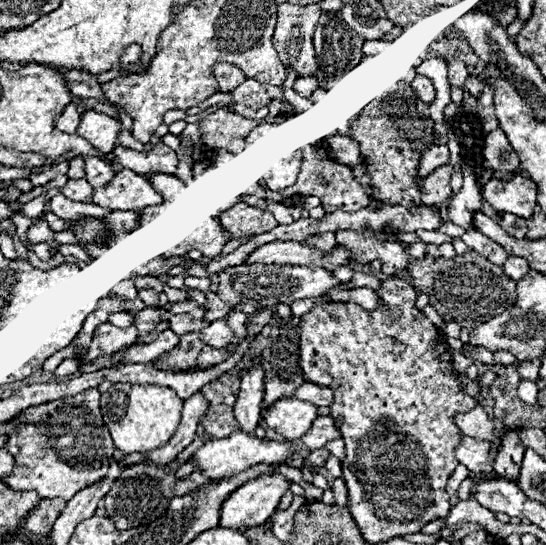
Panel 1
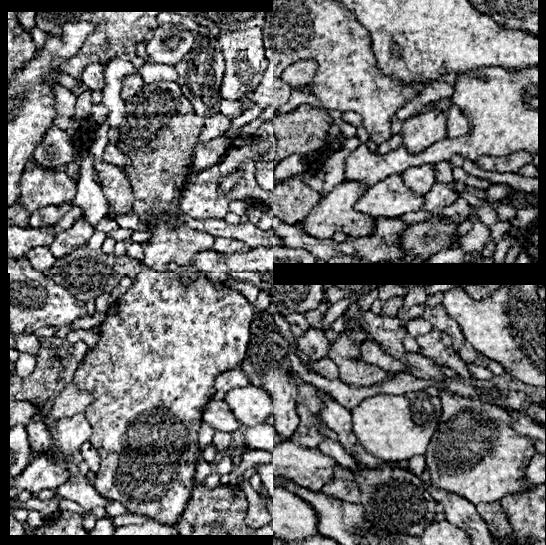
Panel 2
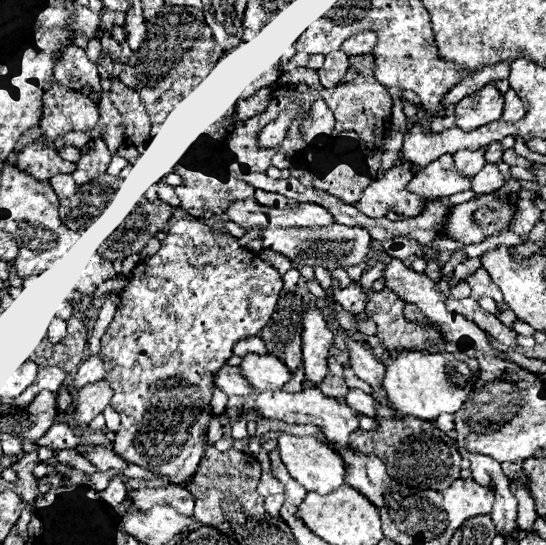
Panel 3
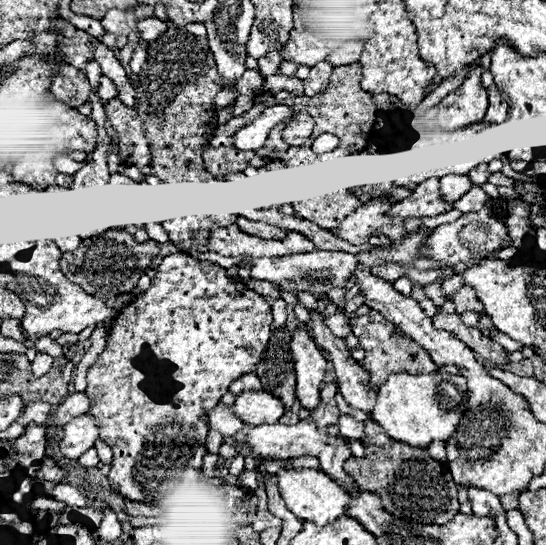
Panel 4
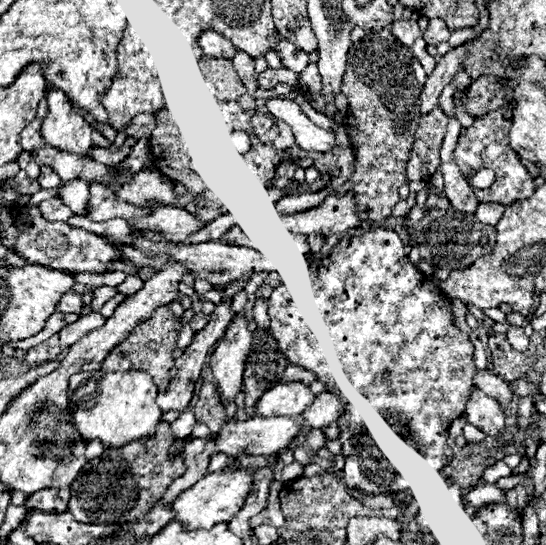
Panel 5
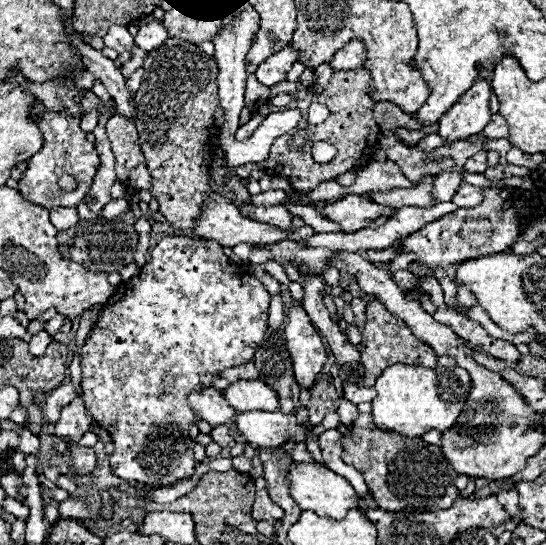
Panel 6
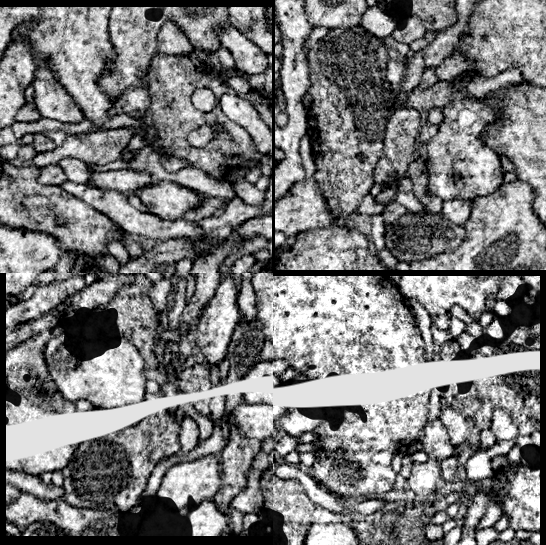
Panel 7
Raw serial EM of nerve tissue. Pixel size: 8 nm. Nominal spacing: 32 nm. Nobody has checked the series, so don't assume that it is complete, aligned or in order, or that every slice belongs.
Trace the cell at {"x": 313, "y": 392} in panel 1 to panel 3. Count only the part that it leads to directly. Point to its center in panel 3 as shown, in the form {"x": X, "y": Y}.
{"x": 251, "y": 345}

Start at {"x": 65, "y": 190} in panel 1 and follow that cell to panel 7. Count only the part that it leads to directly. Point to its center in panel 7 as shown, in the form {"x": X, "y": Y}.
{"x": 51, "y": 175}

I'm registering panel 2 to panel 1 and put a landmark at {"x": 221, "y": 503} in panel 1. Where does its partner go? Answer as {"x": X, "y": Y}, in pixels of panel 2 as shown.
{"x": 312, "y": 512}

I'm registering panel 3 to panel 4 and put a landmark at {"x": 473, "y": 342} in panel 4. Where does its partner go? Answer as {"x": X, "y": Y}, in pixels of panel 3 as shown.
{"x": 488, "y": 326}

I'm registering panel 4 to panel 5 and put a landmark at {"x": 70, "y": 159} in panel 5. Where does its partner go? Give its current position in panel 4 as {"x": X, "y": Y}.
{"x": 455, "y": 134}

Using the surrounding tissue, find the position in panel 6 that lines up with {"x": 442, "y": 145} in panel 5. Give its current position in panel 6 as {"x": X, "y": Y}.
{"x": 112, "y": 151}

